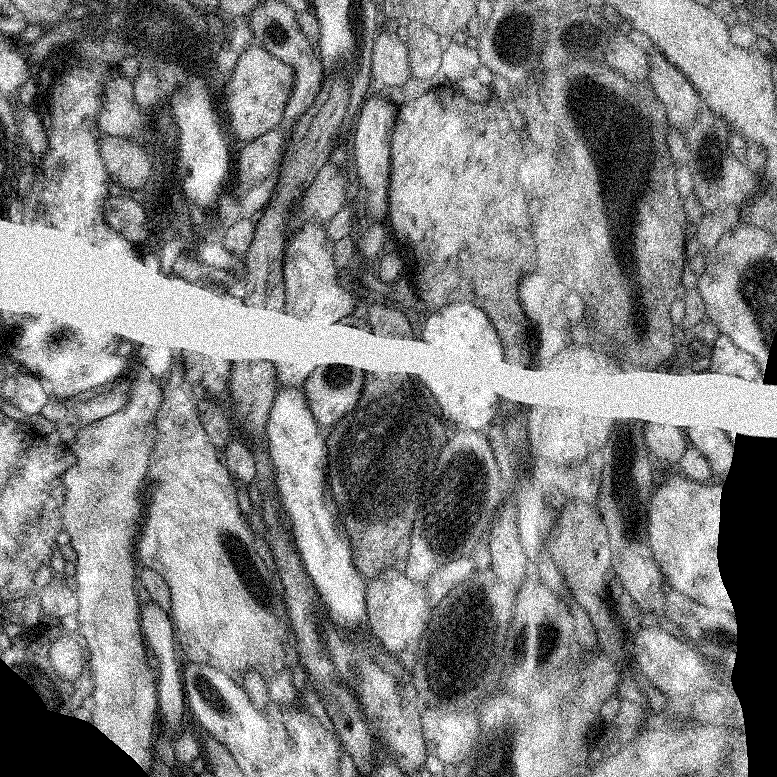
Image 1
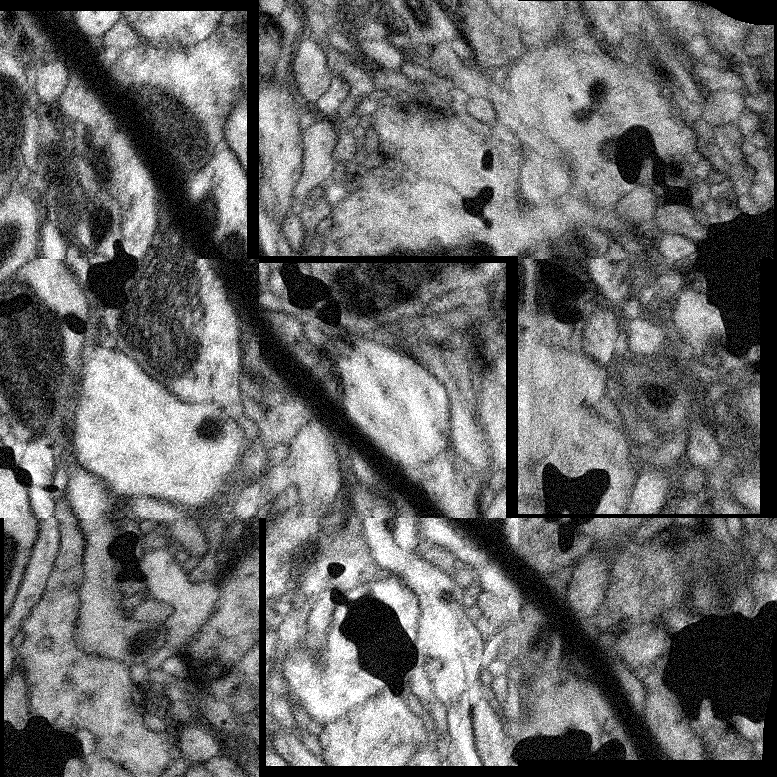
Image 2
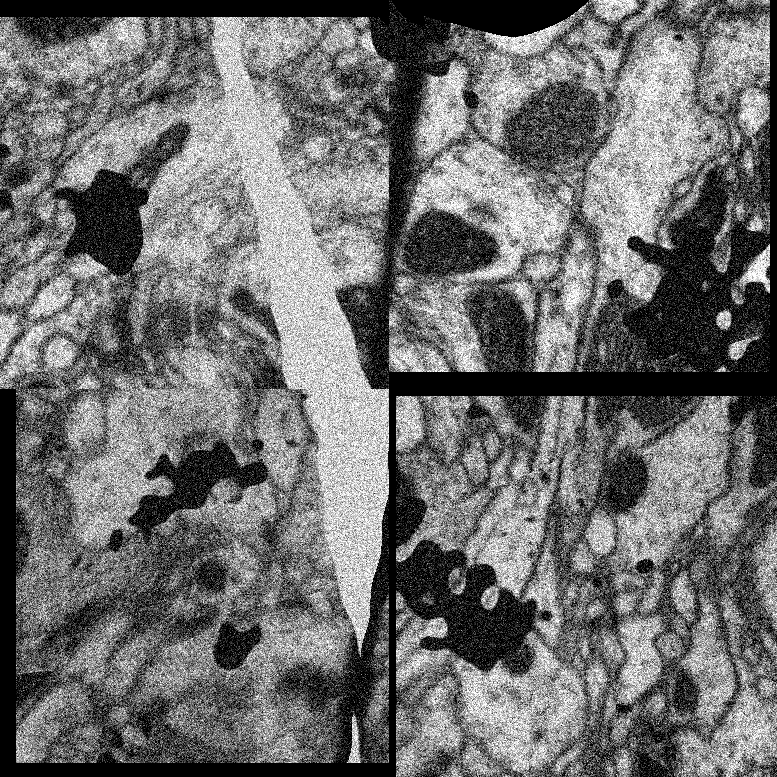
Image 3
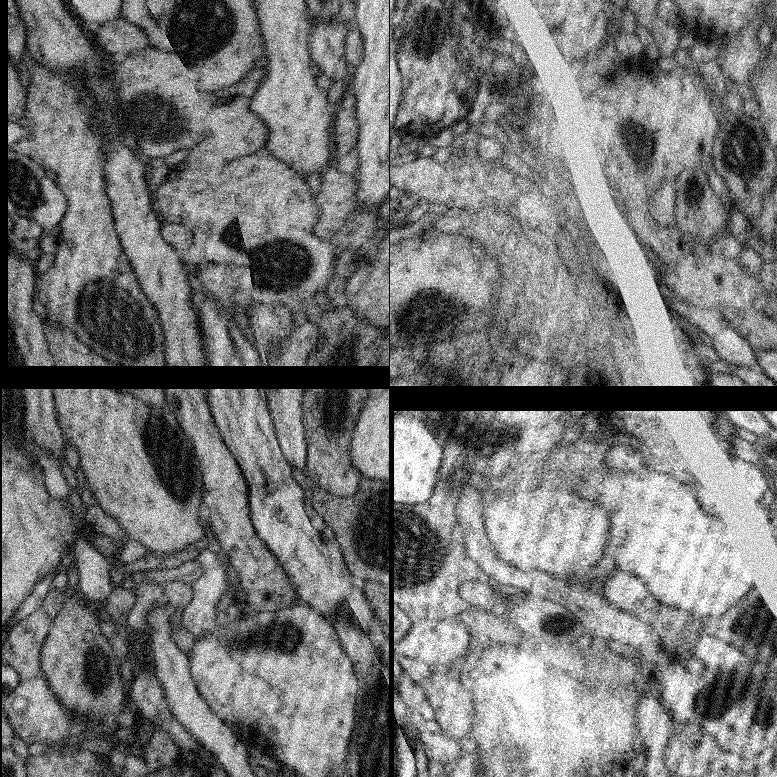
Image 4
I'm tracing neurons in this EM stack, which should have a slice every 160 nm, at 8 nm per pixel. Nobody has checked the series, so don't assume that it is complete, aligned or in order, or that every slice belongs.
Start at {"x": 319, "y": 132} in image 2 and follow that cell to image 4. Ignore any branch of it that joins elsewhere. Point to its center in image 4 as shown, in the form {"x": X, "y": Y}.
{"x": 337, "y": 186}

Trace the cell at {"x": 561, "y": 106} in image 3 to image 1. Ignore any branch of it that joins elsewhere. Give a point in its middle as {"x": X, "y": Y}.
{"x": 260, "y": 86}

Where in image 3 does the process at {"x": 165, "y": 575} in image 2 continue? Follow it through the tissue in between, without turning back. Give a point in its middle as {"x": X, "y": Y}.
{"x": 645, "y": 669}

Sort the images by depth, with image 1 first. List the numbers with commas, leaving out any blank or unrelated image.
1, 4, 3, 2

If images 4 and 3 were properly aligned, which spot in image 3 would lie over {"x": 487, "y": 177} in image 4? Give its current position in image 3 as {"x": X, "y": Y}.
{"x": 322, "y": 177}

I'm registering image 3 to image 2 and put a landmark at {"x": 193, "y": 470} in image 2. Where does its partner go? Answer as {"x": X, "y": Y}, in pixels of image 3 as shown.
{"x": 651, "y": 516}

